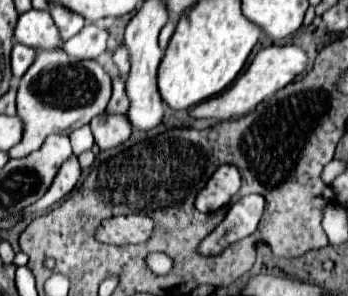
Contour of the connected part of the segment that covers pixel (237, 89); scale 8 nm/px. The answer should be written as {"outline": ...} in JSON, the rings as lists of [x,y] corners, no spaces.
{"outline":[[[287,44],[287,46],[267,46],[267,48],[261,48],[253,62],[249,64],[249,68],[221,94],[197,104],[195,108],[189,110],[189,116],[191,118],[215,118],[215,120],[229,120],[229,118],[235,118],[235,116],[243,116],[251,110],[255,110],[255,106],[273,96],[277,90],[285,88],[289,82],[295,80],[297,74],[301,74],[307,66],[307,54],[293,46],[293,44]]]}

